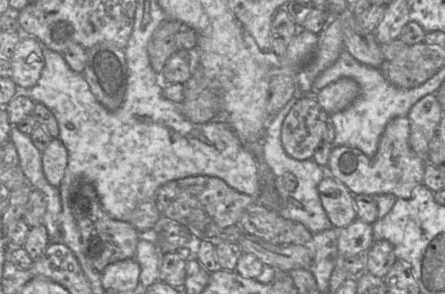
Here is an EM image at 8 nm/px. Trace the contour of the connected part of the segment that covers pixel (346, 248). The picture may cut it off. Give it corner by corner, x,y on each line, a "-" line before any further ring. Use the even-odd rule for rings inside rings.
358,218
347,227
339,229
338,254
344,258
367,252
373,243
372,224

